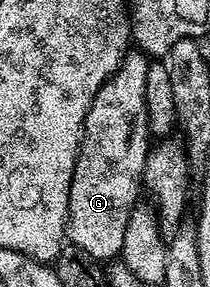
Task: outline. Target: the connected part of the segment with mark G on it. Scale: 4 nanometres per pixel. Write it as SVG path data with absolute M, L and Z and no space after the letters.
M143 52L135 53L123 55L120 66L94 96L85 118L84 137L70 184L66 238L89 259L121 257L127 221L138 206L136 197L142 194L144 165L150 149L144 99L150 58Z

